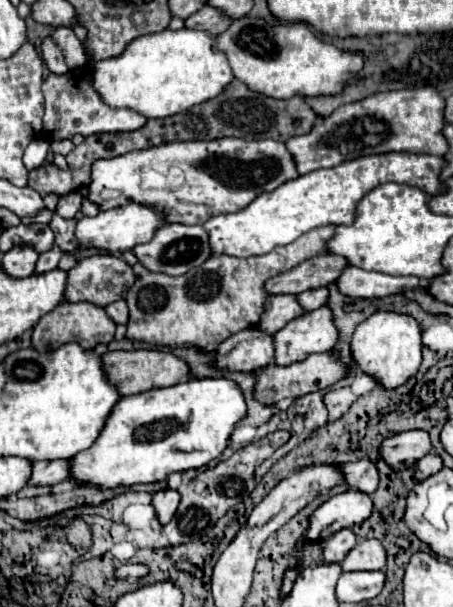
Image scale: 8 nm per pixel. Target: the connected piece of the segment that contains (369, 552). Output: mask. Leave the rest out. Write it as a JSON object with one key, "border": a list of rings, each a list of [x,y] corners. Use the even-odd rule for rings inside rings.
{"border":[[[362,540],[346,554],[340,566],[344,572],[382,570],[386,566],[386,552],[378,540]]]}

